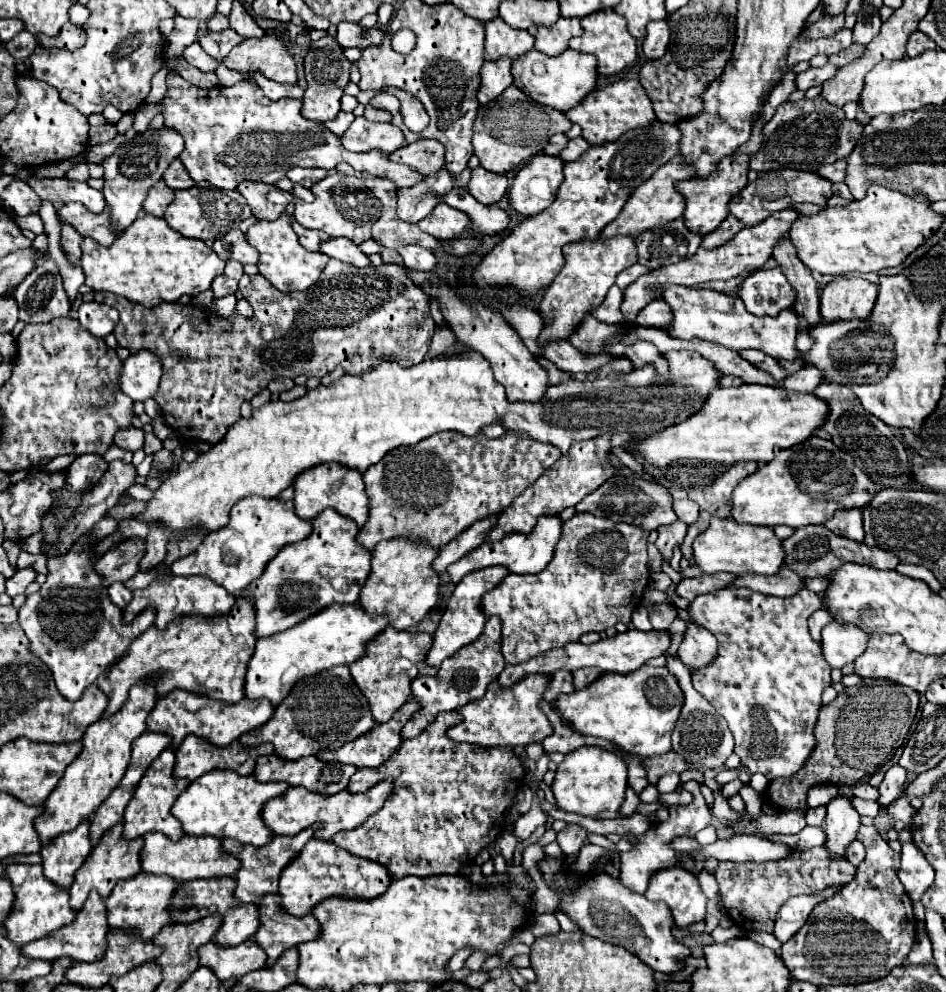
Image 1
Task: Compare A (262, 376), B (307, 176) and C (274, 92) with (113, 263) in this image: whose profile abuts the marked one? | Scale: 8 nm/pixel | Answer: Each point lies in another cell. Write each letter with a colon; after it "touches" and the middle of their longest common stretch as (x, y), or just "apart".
A: touches (135, 301)
B: apart
C: apart

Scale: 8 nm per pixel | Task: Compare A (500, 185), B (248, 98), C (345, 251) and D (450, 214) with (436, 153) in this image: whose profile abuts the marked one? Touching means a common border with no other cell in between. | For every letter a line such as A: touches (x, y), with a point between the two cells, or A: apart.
A: apart
B: touches (405, 165)
C: apart
D: apart

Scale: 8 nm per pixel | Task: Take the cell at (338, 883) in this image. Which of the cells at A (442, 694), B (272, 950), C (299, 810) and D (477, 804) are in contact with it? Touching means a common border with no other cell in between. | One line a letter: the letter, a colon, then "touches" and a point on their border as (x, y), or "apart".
A: apart
B: touches (295, 915)
C: touches (322, 840)
D: touches (363, 858)

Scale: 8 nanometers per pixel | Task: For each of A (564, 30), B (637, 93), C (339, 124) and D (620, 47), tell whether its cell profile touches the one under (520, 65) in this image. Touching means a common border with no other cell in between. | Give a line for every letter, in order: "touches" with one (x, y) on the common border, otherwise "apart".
A: touches (550, 55)
B: touches (582, 98)
C: apart
D: touches (591, 54)

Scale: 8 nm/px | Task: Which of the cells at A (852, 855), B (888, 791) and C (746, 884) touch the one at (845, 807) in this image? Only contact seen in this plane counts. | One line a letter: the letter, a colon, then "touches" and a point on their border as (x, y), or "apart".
A: touches (846, 847)
B: apart
C: touches (829, 853)

